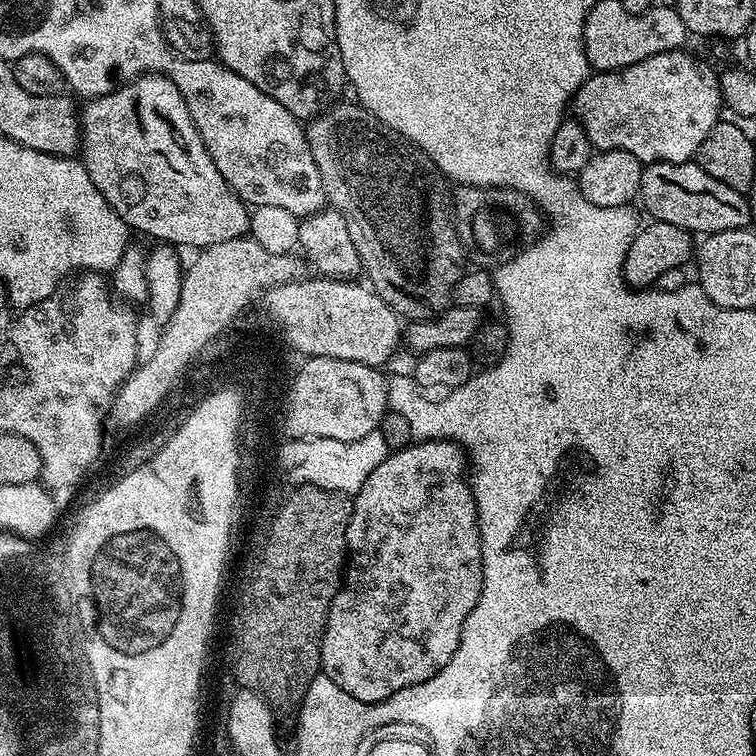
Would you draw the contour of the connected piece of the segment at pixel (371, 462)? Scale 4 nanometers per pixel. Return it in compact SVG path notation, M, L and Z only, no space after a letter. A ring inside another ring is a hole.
M377 430L354 442L338 442L332 438L315 443L289 445L283 452L283 467L295 480L307 478L317 482L318 487L327 492L355 494L360 488L360 482L366 482L366 478L370 478L374 466L382 463L389 451L388 440L383 431Z

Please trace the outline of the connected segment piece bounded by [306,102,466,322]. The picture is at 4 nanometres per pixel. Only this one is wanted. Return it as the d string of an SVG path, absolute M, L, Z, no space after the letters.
M333 103L323 109L319 114L316 114L320 116L314 117L312 121L307 121L306 124L310 154L314 154L314 166L318 166L318 174L322 178L322 186L324 187L327 203L335 208L338 214L342 214L342 218L346 218L346 230L350 230L350 242L354 242L354 250L358 250L360 267L363 275L365 277L368 275L369 281L367 280L367 283L372 291L377 292L395 310L396 315L405 321L430 320L433 316L439 316L441 312L448 311L452 304L452 288L466 268L466 265L464 265L465 245L457 235L457 229L453 223L451 213L446 207L446 192L444 196L444 188L440 185L442 183L441 177L436 171L435 164L428 159L425 152L421 152L419 148L397 136L395 132L381 124L372 113L367 112L365 108L361 108L359 103L340 103Z

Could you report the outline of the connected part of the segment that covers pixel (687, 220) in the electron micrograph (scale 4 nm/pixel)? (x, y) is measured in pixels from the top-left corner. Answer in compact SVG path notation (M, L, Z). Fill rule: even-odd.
M694 162L687 164L650 164L644 168L640 179L639 203L644 203L644 208L649 212L652 220L670 222L670 226L685 228L693 234L709 234L718 231L734 230L735 228L747 229L752 223L752 208L748 205L749 197L738 190L730 190L730 186L722 186L718 178L710 178L706 170L702 170Z

